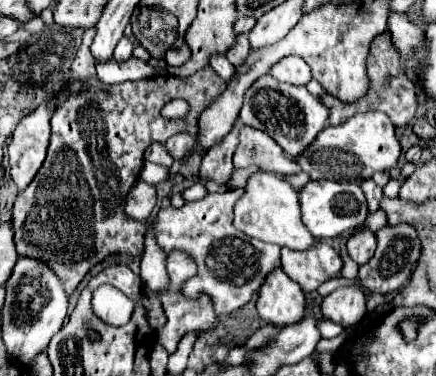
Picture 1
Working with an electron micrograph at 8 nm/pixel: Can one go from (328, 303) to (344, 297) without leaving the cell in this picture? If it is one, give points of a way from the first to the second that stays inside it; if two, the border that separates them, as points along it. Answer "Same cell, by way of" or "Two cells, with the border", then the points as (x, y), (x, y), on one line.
Same cell, by way of (339, 304)

